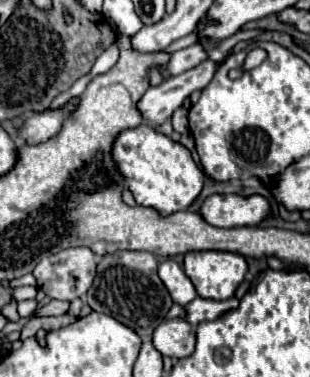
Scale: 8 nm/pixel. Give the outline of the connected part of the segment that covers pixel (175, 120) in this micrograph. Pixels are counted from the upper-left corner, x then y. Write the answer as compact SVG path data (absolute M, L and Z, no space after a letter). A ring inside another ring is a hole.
M179 107L171 117L173 129L180 133L188 132L188 110L185 107Z

